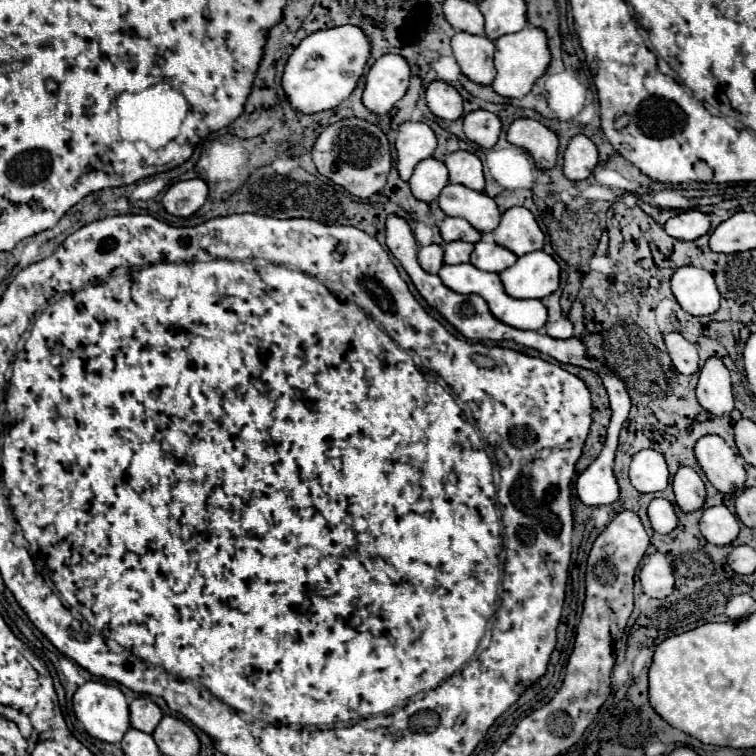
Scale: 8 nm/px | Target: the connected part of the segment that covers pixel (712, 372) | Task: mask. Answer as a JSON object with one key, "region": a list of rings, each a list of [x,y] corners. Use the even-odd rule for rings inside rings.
{"region":[[[708,358],[700,370],[696,398],[714,416],[728,416],[734,410],[730,372],[720,358]]]}

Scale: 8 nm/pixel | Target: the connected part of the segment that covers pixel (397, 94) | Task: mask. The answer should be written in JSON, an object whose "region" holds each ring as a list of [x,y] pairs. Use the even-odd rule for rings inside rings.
{"region":[[[398,54],[380,56],[366,76],[362,102],[376,114],[386,114],[406,94],[410,80],[410,66]]]}

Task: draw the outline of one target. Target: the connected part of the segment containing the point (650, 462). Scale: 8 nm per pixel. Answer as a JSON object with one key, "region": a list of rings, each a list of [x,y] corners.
{"region":[[[642,450],[632,458],[630,480],[638,492],[662,492],[668,486],[668,466],[660,452]]]}

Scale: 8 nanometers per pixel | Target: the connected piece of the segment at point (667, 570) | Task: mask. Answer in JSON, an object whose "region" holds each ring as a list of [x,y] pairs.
{"region":[[[654,552],[646,558],[646,564],[640,570],[640,584],[650,598],[666,598],[674,592],[674,574],[664,554]]]}

